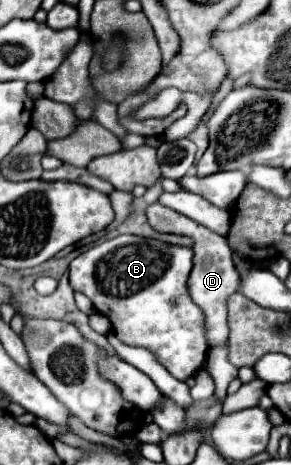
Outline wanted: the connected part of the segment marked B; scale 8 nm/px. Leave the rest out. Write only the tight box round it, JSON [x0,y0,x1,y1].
[70,234,210,380]

